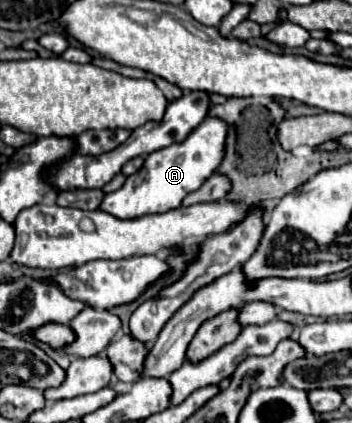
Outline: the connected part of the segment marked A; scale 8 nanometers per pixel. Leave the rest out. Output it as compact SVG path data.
M205 118L183 142L171 144L163 150L151 152L145 158L145 164L135 174L127 176L125 184L107 194L103 202L99 204L99 210L109 212L117 218L131 220L145 214L159 214L181 206L181 200L197 190L221 164L223 152L225 152L225 134L227 124L219 118Z

